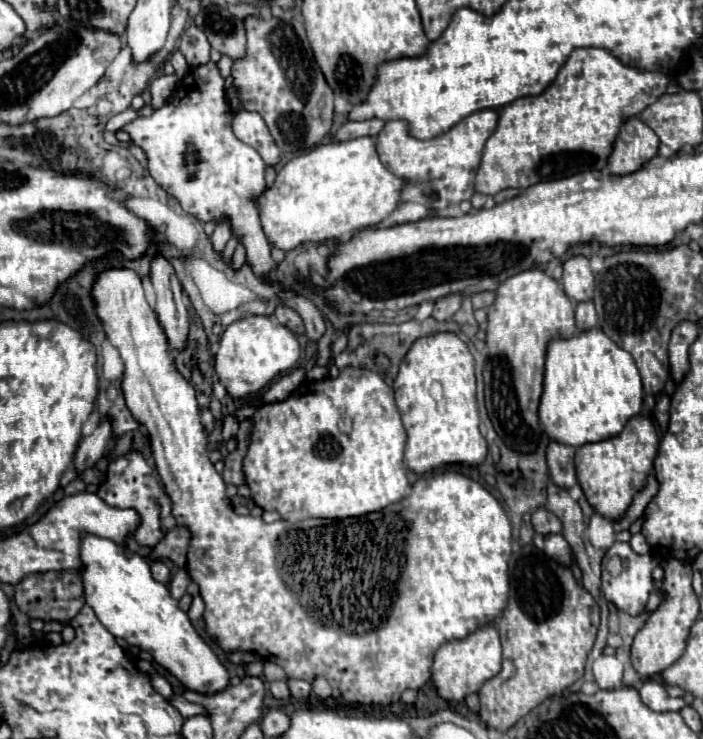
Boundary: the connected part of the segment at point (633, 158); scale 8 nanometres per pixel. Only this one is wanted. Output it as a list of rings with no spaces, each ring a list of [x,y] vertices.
[[[628,118],[614,142],[614,150],[608,158],[608,170],[612,174],[630,174],[644,166],[658,154],[660,140],[640,118]]]

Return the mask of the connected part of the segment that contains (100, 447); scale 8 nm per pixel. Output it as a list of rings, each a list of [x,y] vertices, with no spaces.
[[[102,420],[98,424],[98,428],[92,432],[92,436],[86,436],[78,450],[76,450],[76,458],[74,458],[74,468],[78,474],[82,474],[88,468],[94,468],[96,462],[102,458],[108,442],[110,442],[110,434],[112,426],[108,420]]]

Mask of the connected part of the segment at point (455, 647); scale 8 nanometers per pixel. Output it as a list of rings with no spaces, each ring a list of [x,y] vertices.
[[[494,624],[478,628],[464,640],[446,642],[438,648],[432,666],[432,682],[436,694],[444,698],[450,704],[450,708],[456,708],[456,704],[462,702],[468,694],[478,694],[480,686],[500,672],[500,664],[502,664],[502,646]]]

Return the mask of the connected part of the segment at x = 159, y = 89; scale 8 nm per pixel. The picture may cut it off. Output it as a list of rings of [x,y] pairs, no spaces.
[[[160,76],[160,78],[152,80],[152,84],[150,84],[152,106],[154,108],[164,106],[172,98],[174,90],[176,90],[176,76]]]

